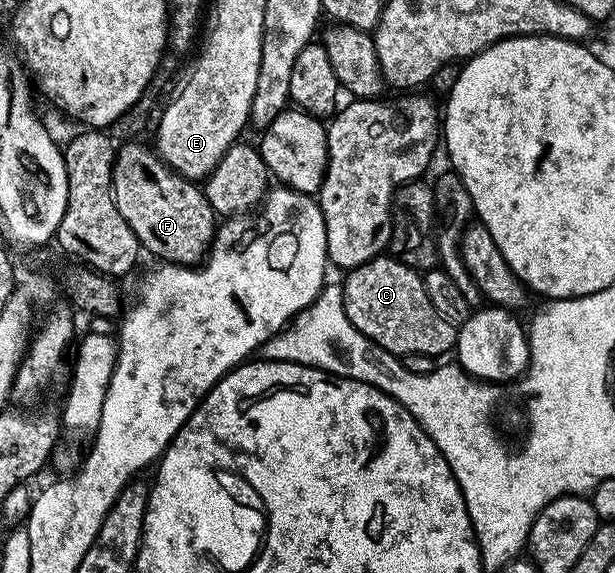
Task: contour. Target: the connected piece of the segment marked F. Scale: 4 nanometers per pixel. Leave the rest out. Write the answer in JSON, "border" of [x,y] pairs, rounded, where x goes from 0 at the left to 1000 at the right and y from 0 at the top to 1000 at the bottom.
{"border":[[[213,243],[200,250],[200,255],[192,255],[187,290],[180,300],[180,339],[190,354],[190,368],[197,368],[197,382],[203,382],[216,410],[223,410],[228,429],[237,440],[241,435],[249,447],[259,449],[252,452],[281,462],[322,464],[335,450],[346,426],[353,398],[351,368],[319,318],[283,302],[273,288],[267,288],[257,265],[244,251],[239,253],[231,253],[226,243]]]}

